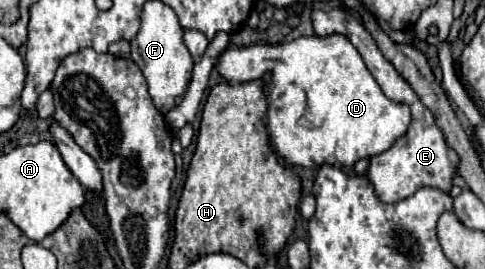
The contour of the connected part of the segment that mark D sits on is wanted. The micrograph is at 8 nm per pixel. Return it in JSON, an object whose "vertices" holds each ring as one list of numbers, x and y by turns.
{"vertices":[[333,33,327,37,299,37,277,47,269,47,269,44,256,44,241,49,227,47,217,55,215,69,225,81,240,83,271,73,267,129,277,153,289,165,321,167,323,163,329,163,339,167,353,166,363,157,373,157,387,151,393,141,407,131,411,121,409,107,385,97,385,93,365,67,361,55,345,35]]}

